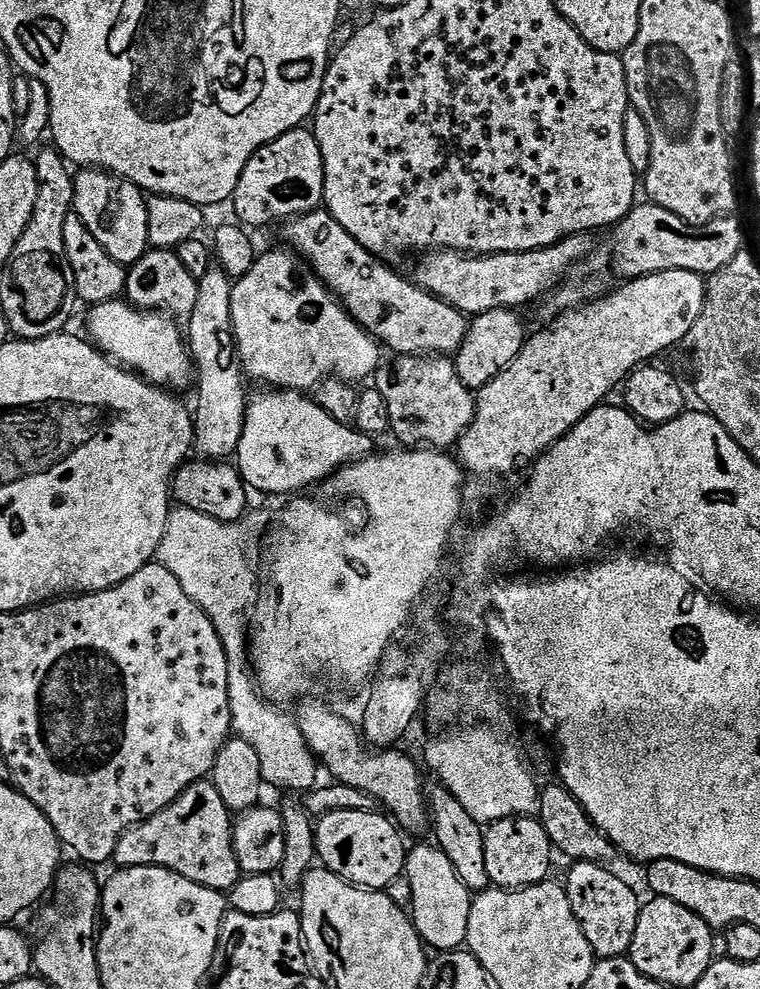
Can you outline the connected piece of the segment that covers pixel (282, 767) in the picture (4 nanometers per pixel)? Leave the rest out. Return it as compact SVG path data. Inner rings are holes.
M229 688L232 725L235 735L256 750L265 775L274 788L284 788L296 792L312 789L321 779L322 772L313 754L305 747L304 741L297 732L293 717L282 712L272 704L269 697L258 692L236 692Z

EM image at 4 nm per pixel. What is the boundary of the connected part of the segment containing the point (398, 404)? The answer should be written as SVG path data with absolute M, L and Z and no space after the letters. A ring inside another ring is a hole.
M416 358L400 372L397 380L392 380L384 388L383 403L388 409L388 418L391 427L395 430L396 440L401 449L409 453L431 452L433 454L451 453L452 447L464 437L468 425L472 423L473 416L478 411L477 401L473 393L459 379L455 371L440 358Z

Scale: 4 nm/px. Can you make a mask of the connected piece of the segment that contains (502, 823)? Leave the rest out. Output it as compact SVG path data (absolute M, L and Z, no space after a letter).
M512 812L506 816L498 814L489 817L482 824L484 846L484 872L489 881L497 884L515 884L534 880L549 871L548 855L554 852L552 840L546 826L535 813Z

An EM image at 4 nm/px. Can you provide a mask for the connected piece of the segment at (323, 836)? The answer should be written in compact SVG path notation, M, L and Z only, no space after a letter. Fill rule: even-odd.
M328 804L316 814L311 815L313 830L313 850L319 859L334 866L343 876L365 884L379 885L380 880L399 873L402 868L402 836L396 833L396 828L380 812L372 808L363 808L360 804Z

